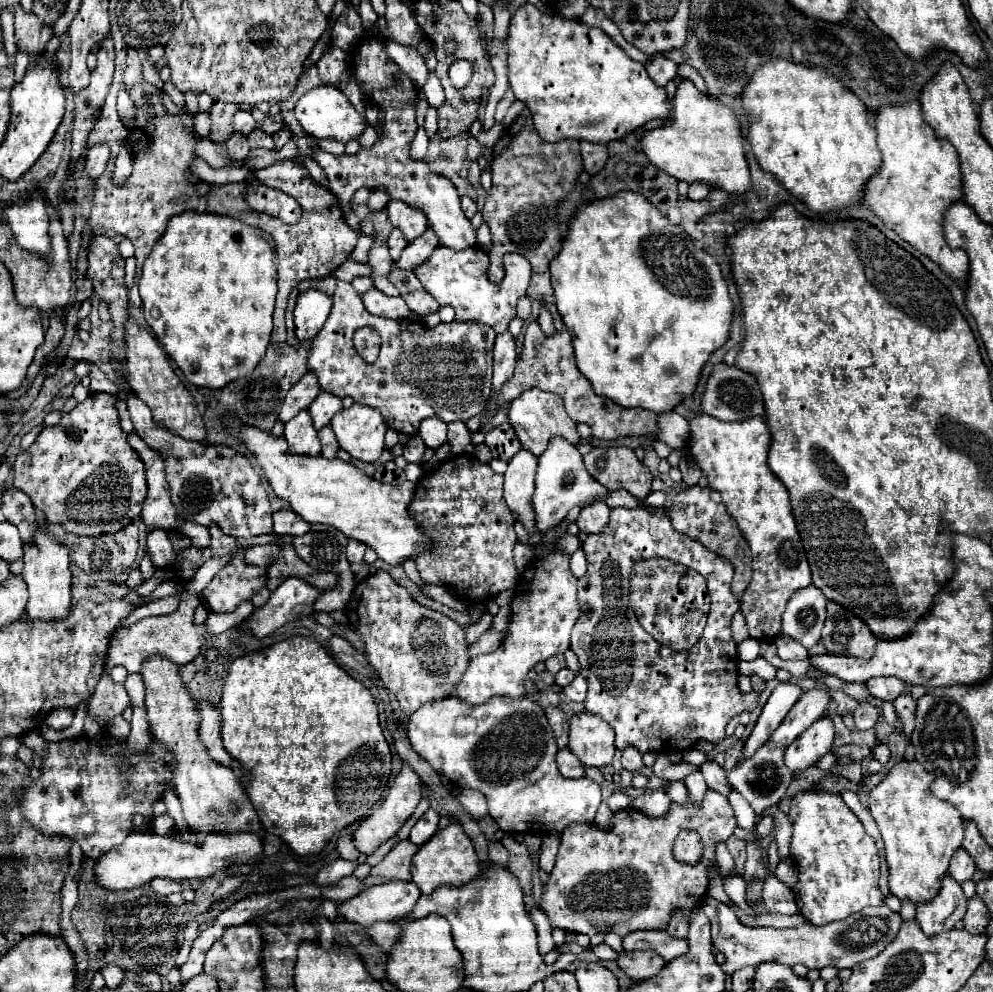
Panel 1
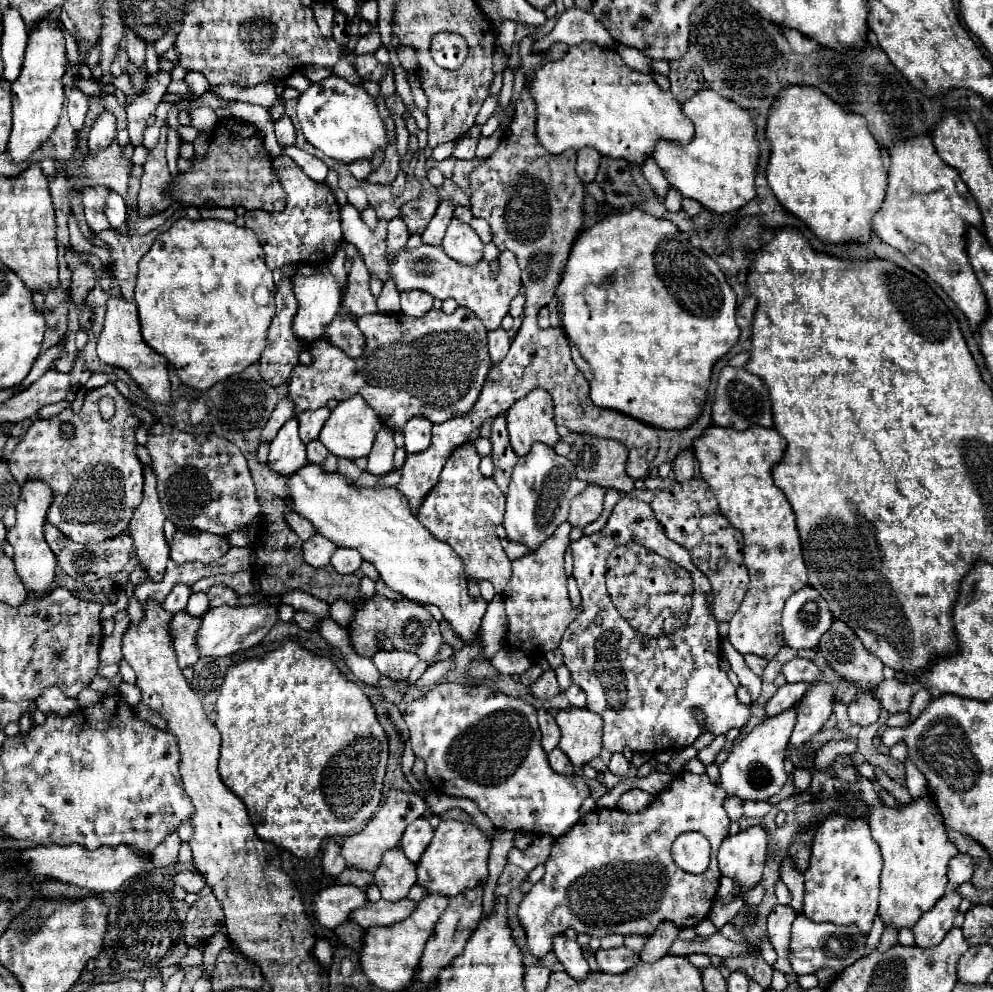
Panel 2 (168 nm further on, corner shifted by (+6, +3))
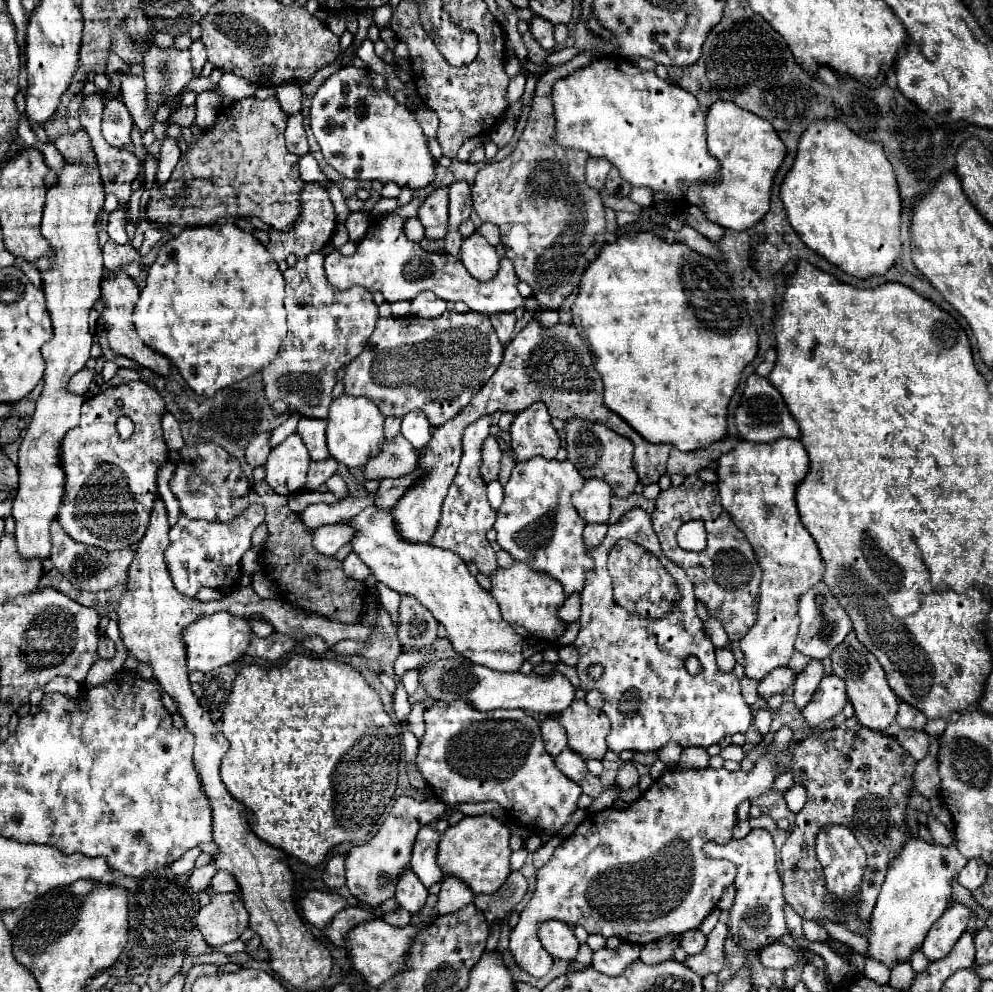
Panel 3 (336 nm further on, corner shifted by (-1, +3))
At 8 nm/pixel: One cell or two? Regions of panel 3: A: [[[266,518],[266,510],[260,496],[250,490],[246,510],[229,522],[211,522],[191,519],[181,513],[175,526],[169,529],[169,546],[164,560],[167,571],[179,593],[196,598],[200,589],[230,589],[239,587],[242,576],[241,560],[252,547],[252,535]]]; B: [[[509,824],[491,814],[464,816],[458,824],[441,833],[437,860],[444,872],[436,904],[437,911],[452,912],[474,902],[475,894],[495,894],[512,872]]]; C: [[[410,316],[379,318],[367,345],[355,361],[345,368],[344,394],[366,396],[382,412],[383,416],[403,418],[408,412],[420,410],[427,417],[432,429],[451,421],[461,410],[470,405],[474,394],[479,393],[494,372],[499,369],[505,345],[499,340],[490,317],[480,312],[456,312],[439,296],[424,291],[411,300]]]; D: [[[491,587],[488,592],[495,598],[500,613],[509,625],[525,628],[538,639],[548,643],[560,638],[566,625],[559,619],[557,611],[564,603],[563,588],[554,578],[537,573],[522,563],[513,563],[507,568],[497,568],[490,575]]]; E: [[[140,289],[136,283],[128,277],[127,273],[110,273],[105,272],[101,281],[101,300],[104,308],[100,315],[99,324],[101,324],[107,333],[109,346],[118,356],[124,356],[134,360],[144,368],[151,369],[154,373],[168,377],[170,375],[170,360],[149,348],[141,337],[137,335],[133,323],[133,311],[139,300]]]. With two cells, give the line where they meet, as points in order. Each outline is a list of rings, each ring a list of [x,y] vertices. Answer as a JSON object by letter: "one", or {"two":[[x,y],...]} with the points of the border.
{"A":"one","B":{"two":[[445,876],[447,874],[455,875],[475,893]]},"C":{"two":[[450,309],[432,318],[410,316]]},"D":"one","E":"one"}

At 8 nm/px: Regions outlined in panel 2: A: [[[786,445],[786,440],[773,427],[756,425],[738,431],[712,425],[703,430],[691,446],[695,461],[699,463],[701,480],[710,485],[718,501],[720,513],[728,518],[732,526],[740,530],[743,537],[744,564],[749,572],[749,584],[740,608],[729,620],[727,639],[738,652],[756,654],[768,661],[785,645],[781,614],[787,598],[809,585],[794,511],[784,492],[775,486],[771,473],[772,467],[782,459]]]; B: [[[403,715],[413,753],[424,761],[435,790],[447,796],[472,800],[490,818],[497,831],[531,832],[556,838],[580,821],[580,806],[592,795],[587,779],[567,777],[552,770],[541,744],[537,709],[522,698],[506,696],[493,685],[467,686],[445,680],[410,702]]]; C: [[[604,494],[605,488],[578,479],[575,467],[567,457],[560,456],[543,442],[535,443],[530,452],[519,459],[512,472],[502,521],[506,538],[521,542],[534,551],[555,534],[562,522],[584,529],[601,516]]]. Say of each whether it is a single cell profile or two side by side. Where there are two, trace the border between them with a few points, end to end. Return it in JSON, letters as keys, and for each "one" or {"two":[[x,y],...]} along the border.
{"A":"one","B":"one","C":{"two":[[588,484],[569,503],[567,520]]}}

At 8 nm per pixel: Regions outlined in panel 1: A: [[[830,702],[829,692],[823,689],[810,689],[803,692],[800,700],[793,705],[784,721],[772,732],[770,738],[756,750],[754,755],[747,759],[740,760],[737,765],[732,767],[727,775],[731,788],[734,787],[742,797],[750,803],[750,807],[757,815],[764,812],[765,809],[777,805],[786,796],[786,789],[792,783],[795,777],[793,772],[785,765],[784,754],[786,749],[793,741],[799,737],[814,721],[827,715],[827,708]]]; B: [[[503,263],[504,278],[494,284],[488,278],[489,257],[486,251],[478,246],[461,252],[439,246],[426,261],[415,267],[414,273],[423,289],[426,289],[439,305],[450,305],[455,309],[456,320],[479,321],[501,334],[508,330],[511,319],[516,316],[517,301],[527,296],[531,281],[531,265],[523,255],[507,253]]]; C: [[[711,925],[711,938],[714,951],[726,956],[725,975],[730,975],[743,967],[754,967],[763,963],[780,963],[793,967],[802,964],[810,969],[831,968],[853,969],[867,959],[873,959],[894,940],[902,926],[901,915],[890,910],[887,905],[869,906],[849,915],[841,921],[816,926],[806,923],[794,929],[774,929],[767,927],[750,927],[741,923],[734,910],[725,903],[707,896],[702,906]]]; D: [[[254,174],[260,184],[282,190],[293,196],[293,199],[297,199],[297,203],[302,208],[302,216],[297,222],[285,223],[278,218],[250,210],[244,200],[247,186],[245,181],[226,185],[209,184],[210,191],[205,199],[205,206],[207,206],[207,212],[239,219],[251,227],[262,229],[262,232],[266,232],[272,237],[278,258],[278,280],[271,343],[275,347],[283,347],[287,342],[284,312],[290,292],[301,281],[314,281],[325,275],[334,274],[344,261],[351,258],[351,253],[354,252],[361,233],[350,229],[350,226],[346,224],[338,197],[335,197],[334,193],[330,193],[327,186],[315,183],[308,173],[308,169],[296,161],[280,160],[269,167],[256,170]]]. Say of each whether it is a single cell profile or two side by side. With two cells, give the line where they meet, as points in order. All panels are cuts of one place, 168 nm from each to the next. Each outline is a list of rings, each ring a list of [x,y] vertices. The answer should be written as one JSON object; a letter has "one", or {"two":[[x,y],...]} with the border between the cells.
{"A":"one","B":"one","C":"one","D":"one"}

